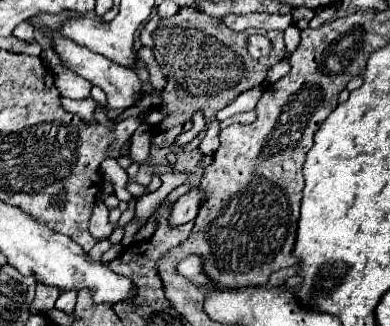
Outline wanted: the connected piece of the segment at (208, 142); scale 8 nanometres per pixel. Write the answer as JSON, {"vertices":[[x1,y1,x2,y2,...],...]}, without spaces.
{"vertices":[[214,121,210,126,207,126,208,130,206,132,206,136,204,136,199,150,204,155,213,155,220,145,219,135,220,135,220,127,219,121]]}

